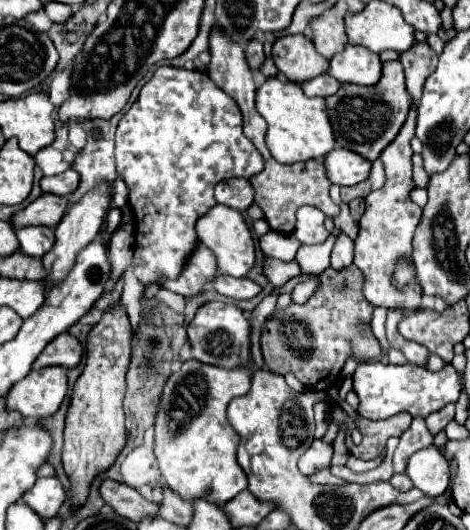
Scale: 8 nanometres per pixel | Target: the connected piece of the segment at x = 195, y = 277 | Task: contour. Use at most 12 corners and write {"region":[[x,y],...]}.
{"region":[[205,244],[177,280],[163,288],[191,298],[217,276],[217,260]]}

